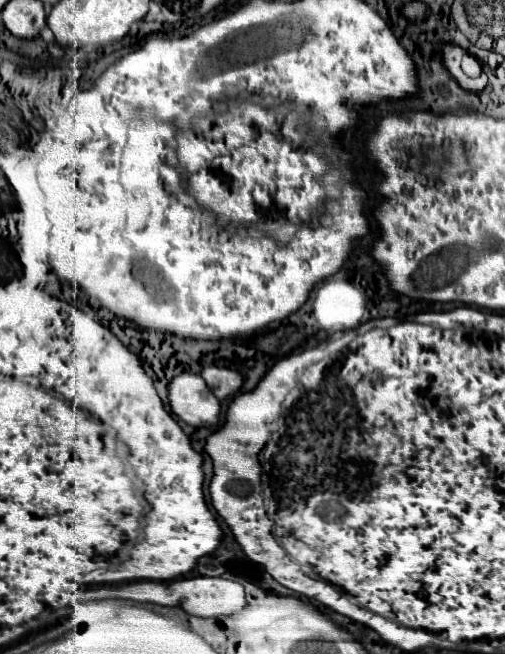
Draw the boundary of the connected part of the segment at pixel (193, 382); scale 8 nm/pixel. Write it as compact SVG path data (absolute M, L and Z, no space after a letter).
M182 373L168 387L172 413L188 425L208 427L218 421L220 401L206 387L206 381L196 373Z

